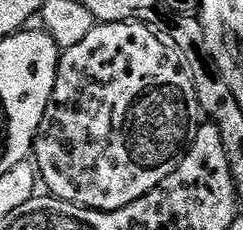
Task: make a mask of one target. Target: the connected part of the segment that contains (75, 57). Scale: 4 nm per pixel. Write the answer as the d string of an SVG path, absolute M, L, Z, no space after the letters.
M98 22L94 24L82 41L78 41L74 46L61 53L58 61L58 73L55 76L55 88L52 90L51 100L47 104L43 121L40 122L32 151L32 160L36 165L37 175L40 177L41 183L42 180L46 183L45 191L49 195L69 204L79 204L82 208L95 208L97 212L115 212L140 198L144 198L152 189L158 188L160 182L164 182L164 178L168 178L178 169L178 164L188 147L188 133L191 131L190 108L186 103L189 100L191 103L194 96L194 78L184 67L183 57L177 56L166 44L169 43L163 37L154 35L150 29L142 24L133 22L103 24Z

